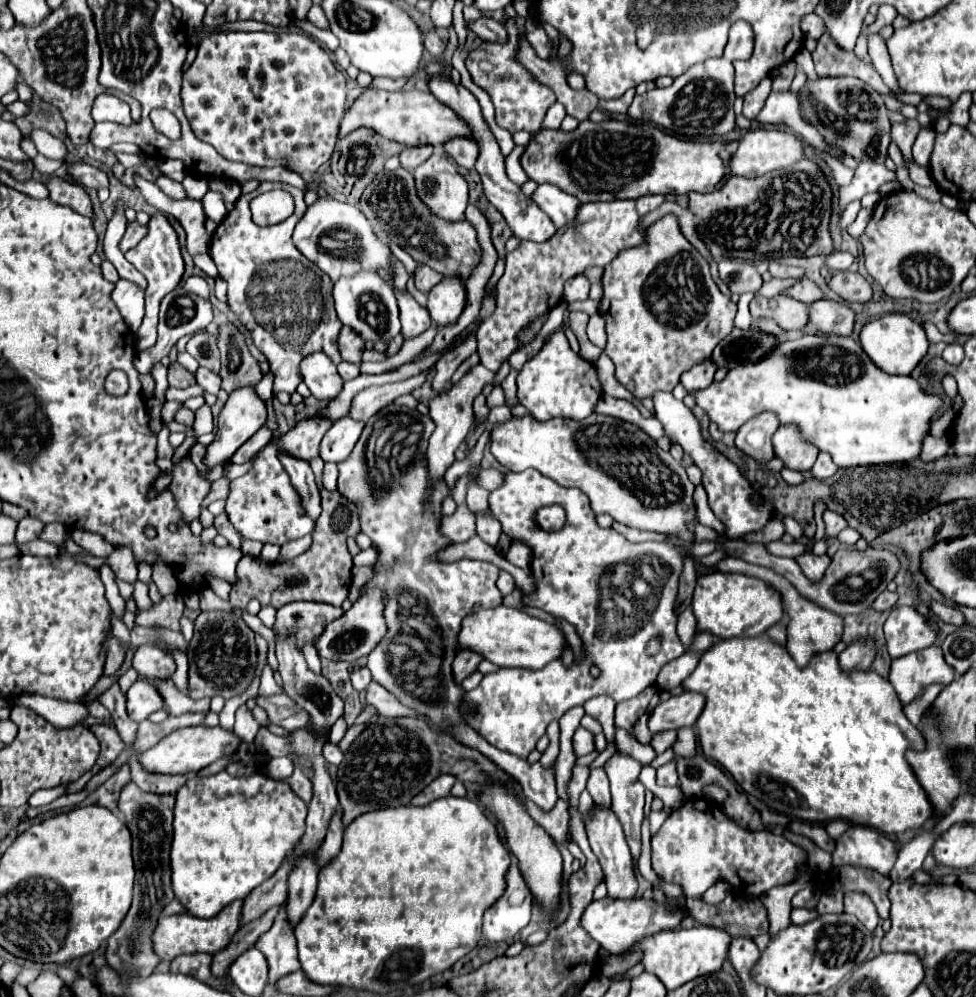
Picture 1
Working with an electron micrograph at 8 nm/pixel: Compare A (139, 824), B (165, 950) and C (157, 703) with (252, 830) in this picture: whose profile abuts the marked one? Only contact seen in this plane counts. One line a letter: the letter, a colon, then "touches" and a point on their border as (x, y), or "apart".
A: touches (170, 851)
B: touches (212, 916)
C: apart

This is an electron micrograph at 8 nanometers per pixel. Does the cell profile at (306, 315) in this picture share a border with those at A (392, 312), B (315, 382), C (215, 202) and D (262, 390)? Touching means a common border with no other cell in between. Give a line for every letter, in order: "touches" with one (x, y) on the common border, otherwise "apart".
A: touches (334, 307)
B: touches (315, 352)
C: touches (225, 215)
D: touches (273, 381)

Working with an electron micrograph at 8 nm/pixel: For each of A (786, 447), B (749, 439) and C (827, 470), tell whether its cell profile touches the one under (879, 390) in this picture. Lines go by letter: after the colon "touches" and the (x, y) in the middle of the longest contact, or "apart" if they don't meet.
A: touches (801, 436)
B: touches (759, 415)
C: touches (831, 457)

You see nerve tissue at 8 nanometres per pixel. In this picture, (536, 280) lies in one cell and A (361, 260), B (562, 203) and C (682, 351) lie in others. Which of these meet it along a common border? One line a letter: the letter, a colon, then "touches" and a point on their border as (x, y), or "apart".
A: apart
B: touches (574, 221)
C: touches (627, 248)

